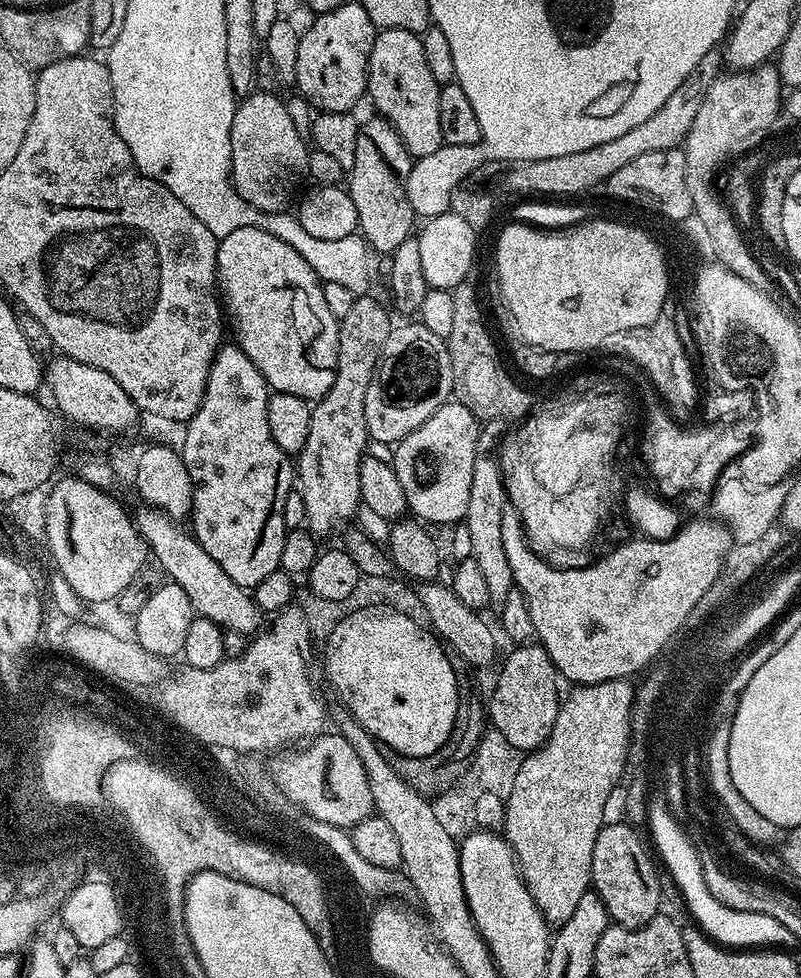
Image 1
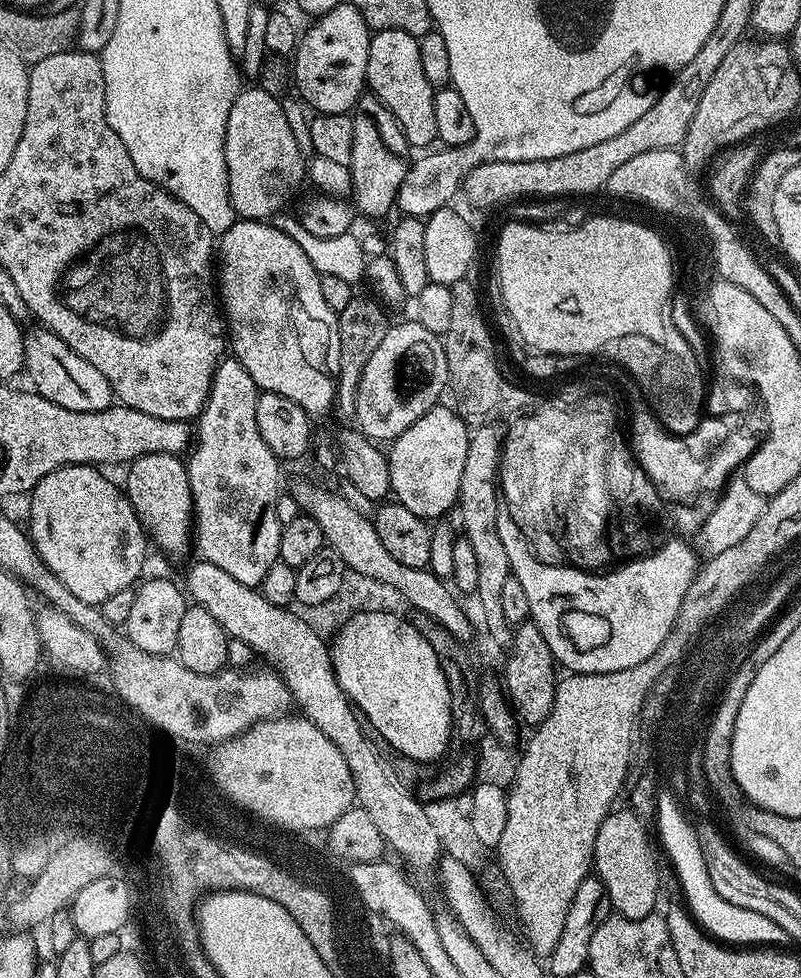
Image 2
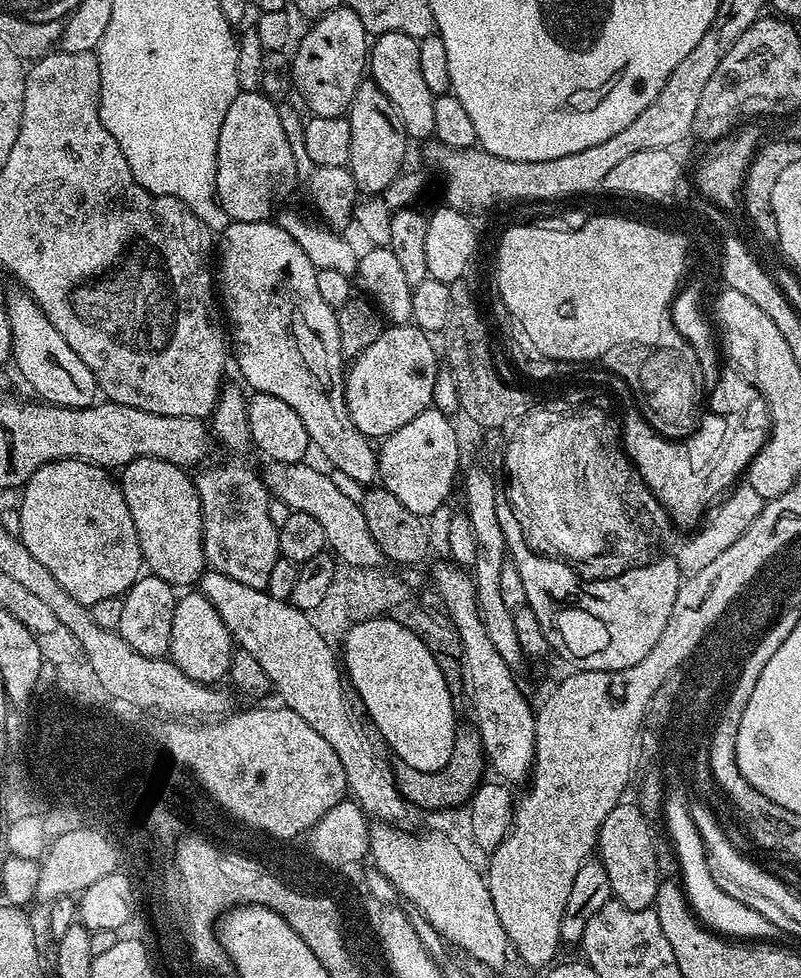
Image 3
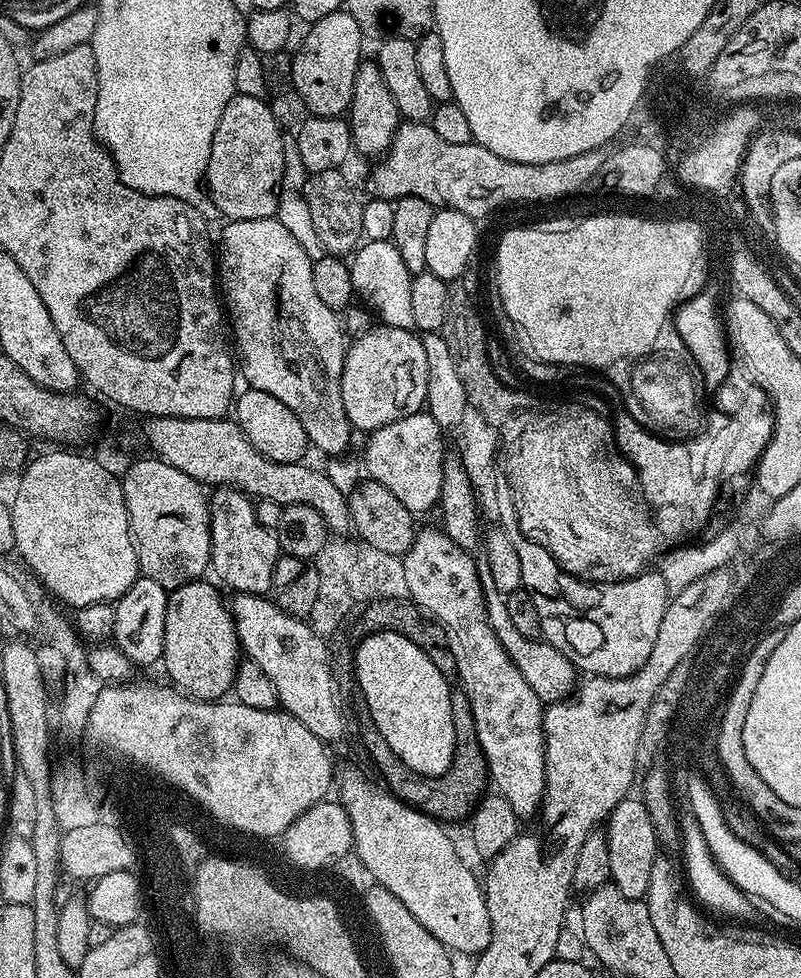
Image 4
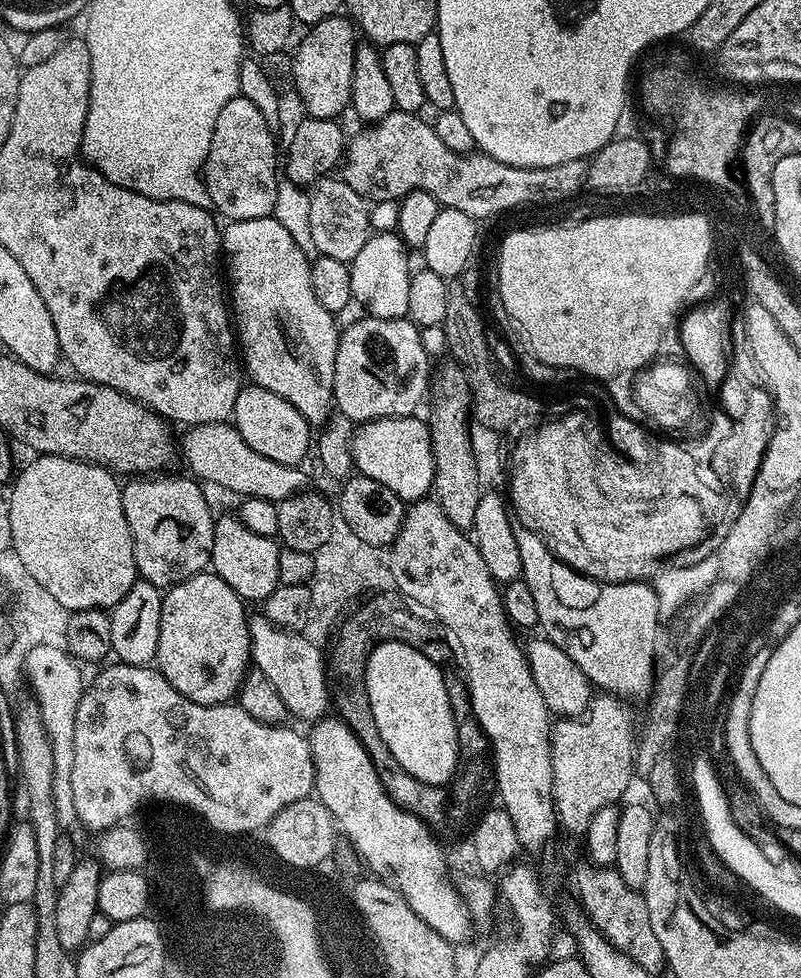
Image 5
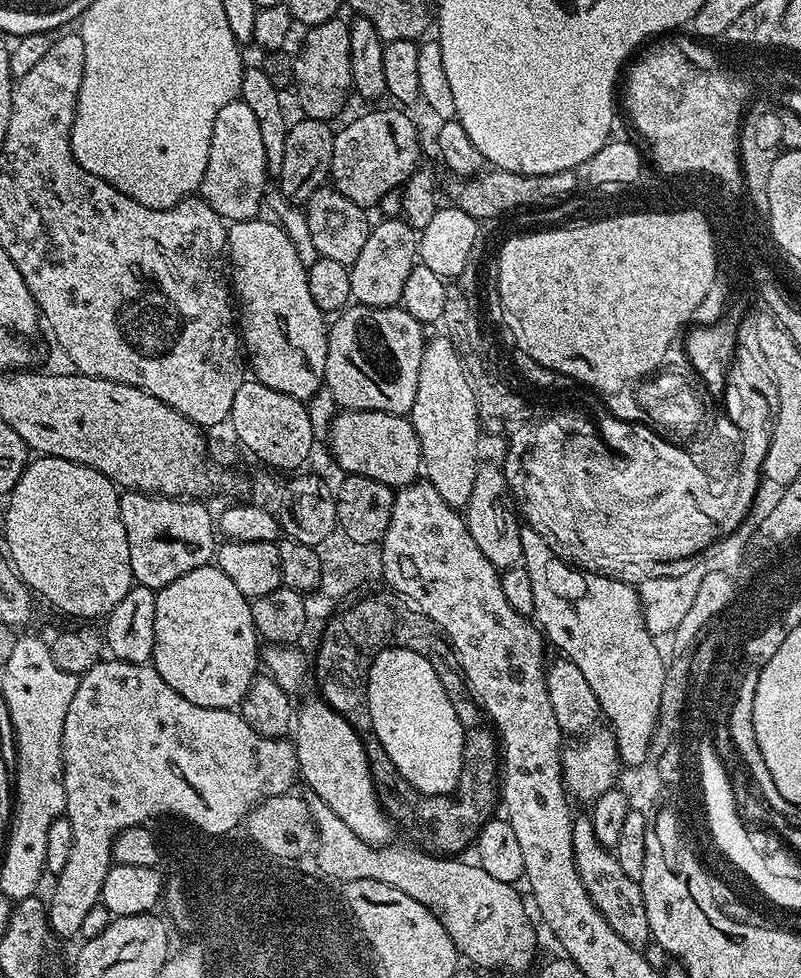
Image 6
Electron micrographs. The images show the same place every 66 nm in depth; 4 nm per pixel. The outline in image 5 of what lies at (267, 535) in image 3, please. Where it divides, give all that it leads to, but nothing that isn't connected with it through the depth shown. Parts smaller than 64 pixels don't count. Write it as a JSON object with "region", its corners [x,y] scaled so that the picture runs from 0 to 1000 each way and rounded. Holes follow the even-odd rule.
{"region":[[[298,527],[268,529],[267,558],[265,559],[263,584],[270,586],[292,607],[297,607],[306,616],[328,616],[342,607],[342,603],[351,597],[347,587],[347,571],[351,557],[338,548],[317,546],[317,542],[308,540]]]}

